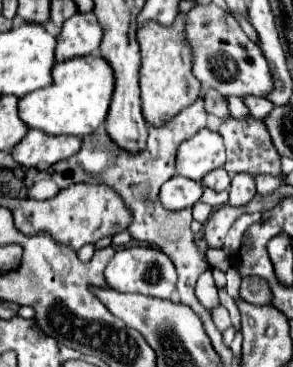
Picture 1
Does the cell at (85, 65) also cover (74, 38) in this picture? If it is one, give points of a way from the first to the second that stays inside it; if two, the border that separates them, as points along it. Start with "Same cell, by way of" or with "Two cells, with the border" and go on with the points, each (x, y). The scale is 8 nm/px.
Two cells, with the border (55, 63), (60, 63), (64, 60), (70, 60), (70, 58), (98, 54)

